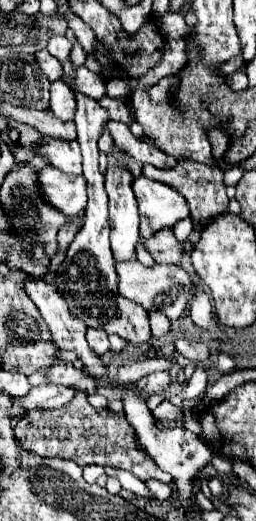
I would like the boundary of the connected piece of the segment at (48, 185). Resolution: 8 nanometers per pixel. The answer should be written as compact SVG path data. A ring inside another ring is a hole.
M45 167L37 173L39 193L49 205L65 215L79 215L87 205L87 185L81 175L67 175L59 169Z

